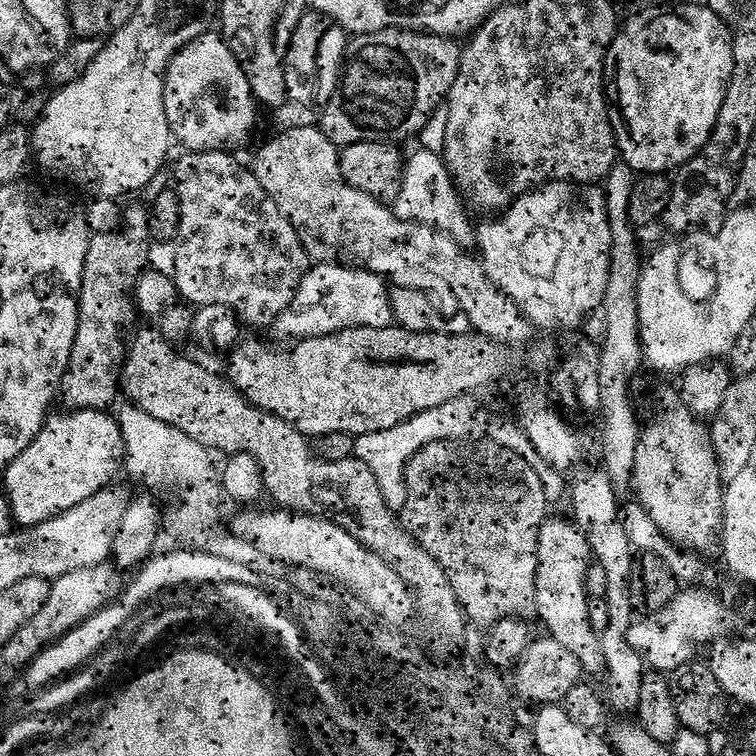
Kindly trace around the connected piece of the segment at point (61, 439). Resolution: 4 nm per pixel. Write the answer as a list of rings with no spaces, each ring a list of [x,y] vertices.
[[[82,408],[67,413],[69,416],[56,416],[41,427],[40,432],[23,450],[3,469],[4,488],[8,503],[12,506],[12,519],[17,525],[31,526],[41,524],[60,512],[78,506],[90,494],[109,487],[116,471],[121,471],[124,459],[124,442],[115,415],[95,408]]]

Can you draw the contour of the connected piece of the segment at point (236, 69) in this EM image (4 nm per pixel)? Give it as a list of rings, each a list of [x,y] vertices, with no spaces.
[[[215,31],[183,44],[170,58],[164,71],[164,109],[169,133],[193,152],[233,150],[248,140],[256,124],[257,101],[242,74],[242,66]]]

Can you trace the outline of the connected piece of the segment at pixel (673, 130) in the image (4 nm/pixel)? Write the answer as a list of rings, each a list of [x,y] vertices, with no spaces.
[[[684,4],[680,12],[663,12],[660,8],[648,8],[645,12],[636,12],[628,21],[619,25],[616,37],[612,39],[610,49],[610,71],[606,80],[610,85],[610,95],[607,97],[608,121],[612,127],[612,133],[616,139],[616,151],[619,159],[627,164],[636,174],[664,174],[669,170],[675,170],[681,164],[687,164],[703,149],[708,135],[716,124],[718,106],[722,106],[724,91],[728,85],[728,79],[732,73],[732,36],[724,29],[724,24],[719,15],[712,9],[696,4]]]

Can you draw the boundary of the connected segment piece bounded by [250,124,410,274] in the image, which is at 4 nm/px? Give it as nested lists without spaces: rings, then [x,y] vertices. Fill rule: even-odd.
[[[304,124],[301,128],[288,128],[285,132],[277,134],[273,140],[268,140],[256,153],[252,156],[252,164],[250,163],[250,171],[254,178],[258,178],[258,182],[262,186],[262,190],[266,190],[268,197],[274,202],[274,206],[278,206],[278,210],[285,216],[290,222],[290,226],[294,226],[294,230],[298,234],[298,238],[302,242],[302,246],[307,250],[309,257],[316,262],[335,262],[337,264],[343,264],[345,266],[359,266],[364,270],[375,269],[377,273],[385,274],[384,272],[396,272],[400,268],[400,260],[396,255],[399,254],[399,244],[403,242],[408,236],[408,228],[410,228],[409,221],[400,220],[396,217],[395,211],[391,207],[388,208],[387,203],[381,202],[373,196],[368,196],[366,193],[350,186],[348,183],[340,177],[339,167],[332,166],[327,168],[326,165],[320,161],[320,152],[333,151],[334,146],[328,141],[319,127],[313,126],[312,128],[308,124]]]

